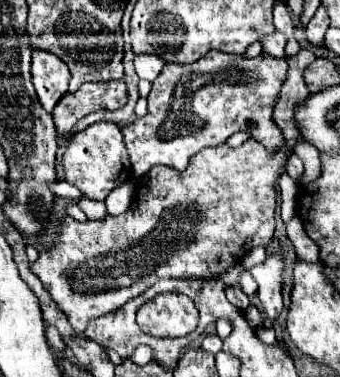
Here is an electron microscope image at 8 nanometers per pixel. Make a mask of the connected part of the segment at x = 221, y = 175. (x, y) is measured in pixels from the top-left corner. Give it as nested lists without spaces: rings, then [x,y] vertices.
[[[302,48],[296,56],[286,58],[290,70],[288,70],[286,82],[284,82],[280,94],[278,94],[278,100],[276,100],[274,112],[272,112],[274,122],[276,122],[276,126],[282,130],[282,138],[284,138],[284,146],[282,146],[280,150],[268,152],[258,140],[246,140],[246,142],[244,142],[242,146],[238,146],[238,148],[230,148],[228,144],[222,144],[222,146],[216,146],[216,148],[206,148],[206,150],[194,154],[194,156],[190,158],[190,162],[188,162],[188,168],[182,170],[182,172],[180,172],[180,170],[174,170],[174,168],[170,168],[170,166],[154,166],[154,168],[144,176],[144,180],[138,180],[134,202],[132,202],[132,206],[130,206],[124,214],[120,214],[120,216],[108,216],[108,218],[104,218],[104,220],[88,220],[88,222],[78,222],[78,220],[66,216],[66,218],[62,220],[58,244],[56,244],[50,252],[42,252],[40,258],[30,266],[30,270],[42,280],[44,288],[50,292],[50,296],[52,296],[52,300],[58,304],[58,308],[62,308],[64,312],[78,312],[78,310],[74,310],[74,308],[86,308],[86,306],[88,306],[88,308],[92,308],[92,314],[96,314],[96,318],[98,318],[98,316],[104,316],[104,314],[108,314],[108,312],[118,310],[118,306],[122,306],[122,304],[128,302],[130,298],[134,298],[134,296],[138,296],[138,294],[144,294],[144,292],[146,292],[150,286],[154,286],[158,280],[164,280],[164,278],[218,278],[226,268],[238,264],[238,260],[240,260],[248,250],[252,250],[254,246],[268,246],[268,242],[270,242],[270,238],[272,238],[272,234],[274,234],[276,184],[278,184],[280,176],[286,172],[286,162],[288,162],[290,154],[294,152],[294,144],[296,144],[296,140],[298,140],[298,130],[294,130],[294,106],[296,106],[298,102],[302,102],[302,98],[306,98],[306,94],[310,94],[310,90],[308,90],[308,86],[306,86],[306,82],[304,82],[304,70],[306,70],[306,66],[310,66],[314,60],[316,60],[314,52],[310,52],[310,50],[306,50],[306,48]]]

